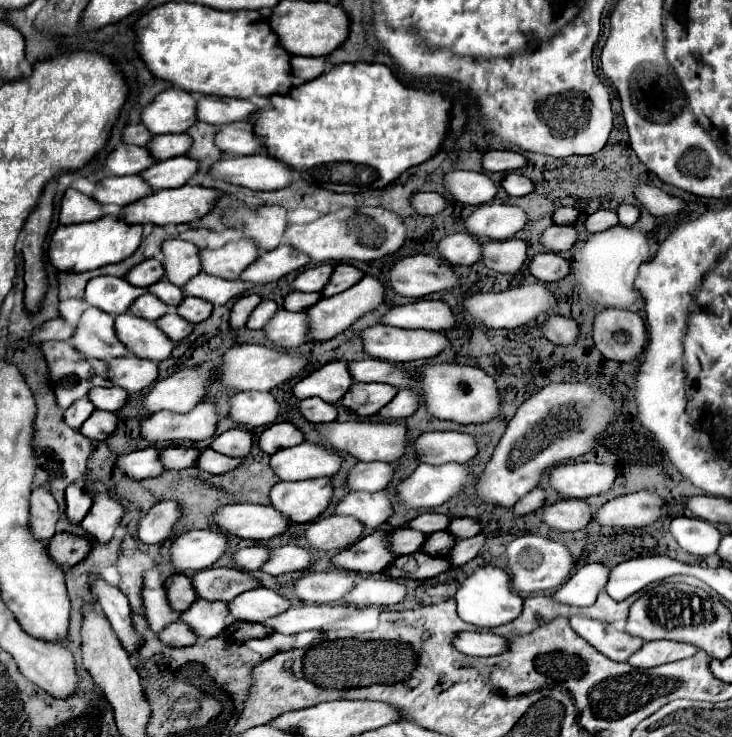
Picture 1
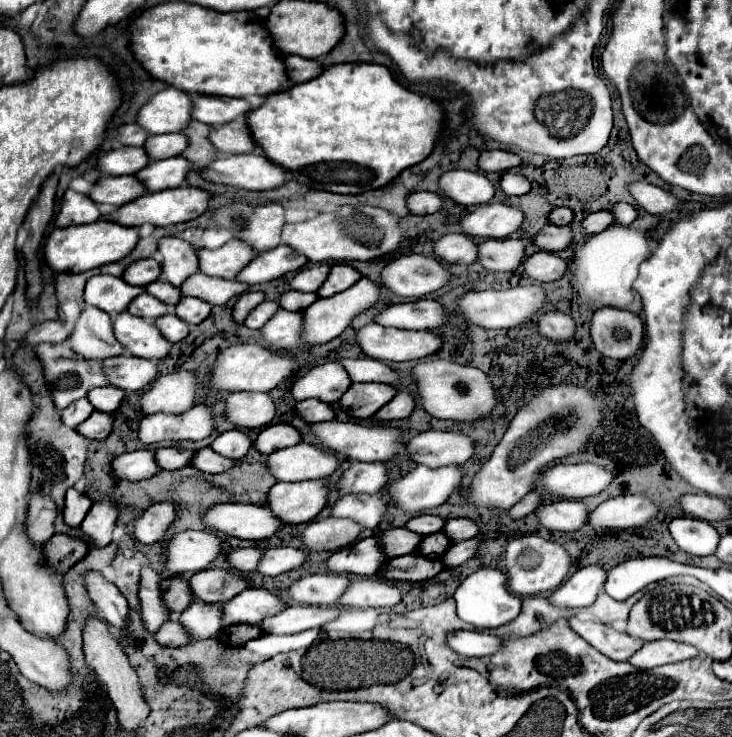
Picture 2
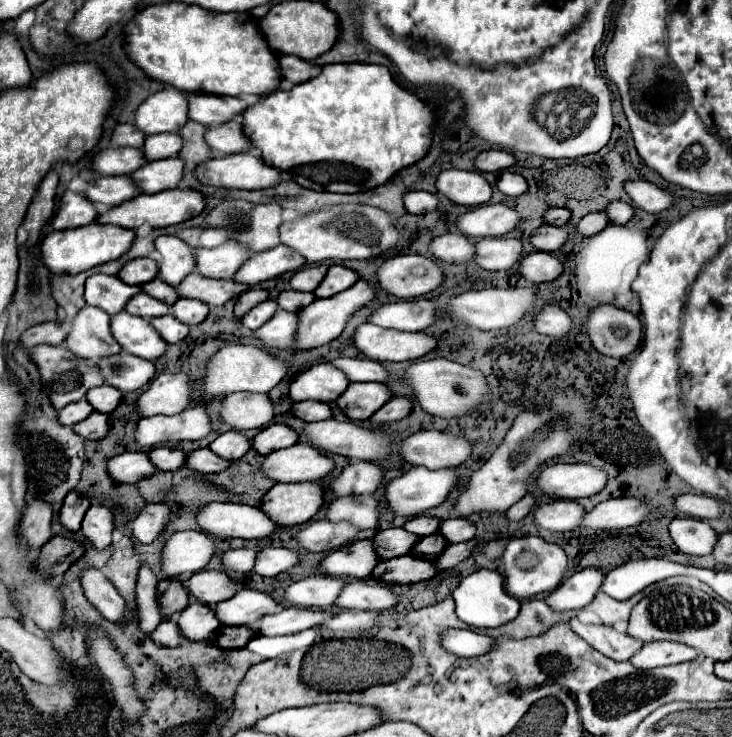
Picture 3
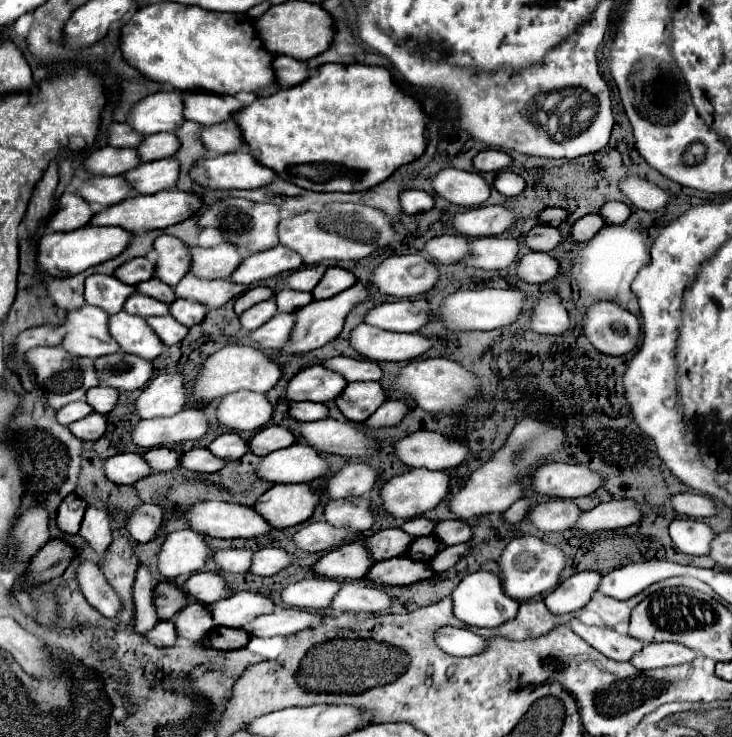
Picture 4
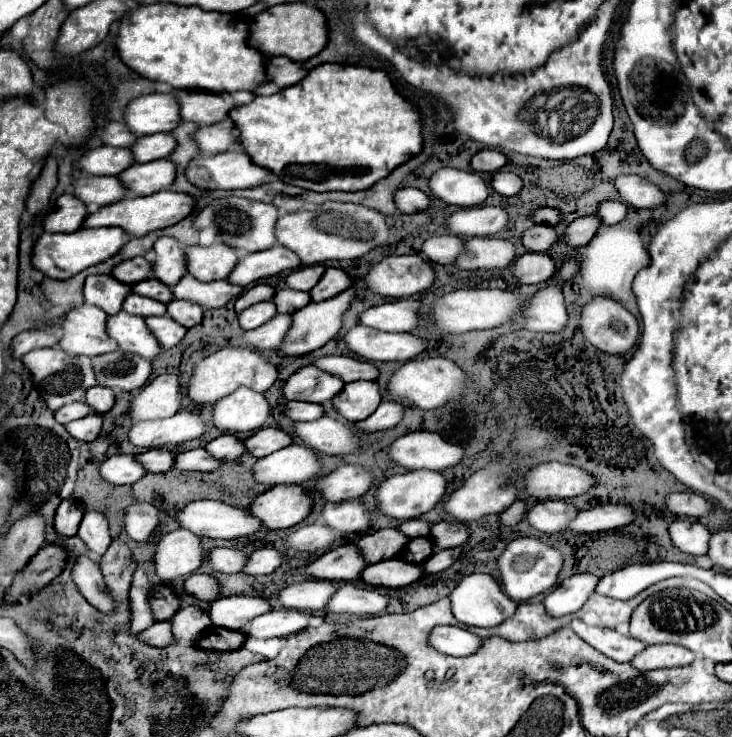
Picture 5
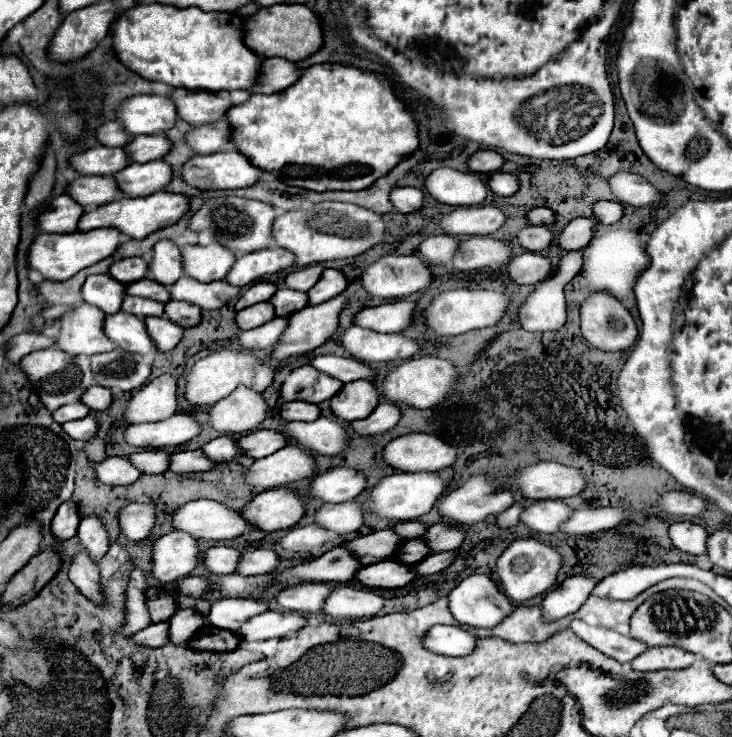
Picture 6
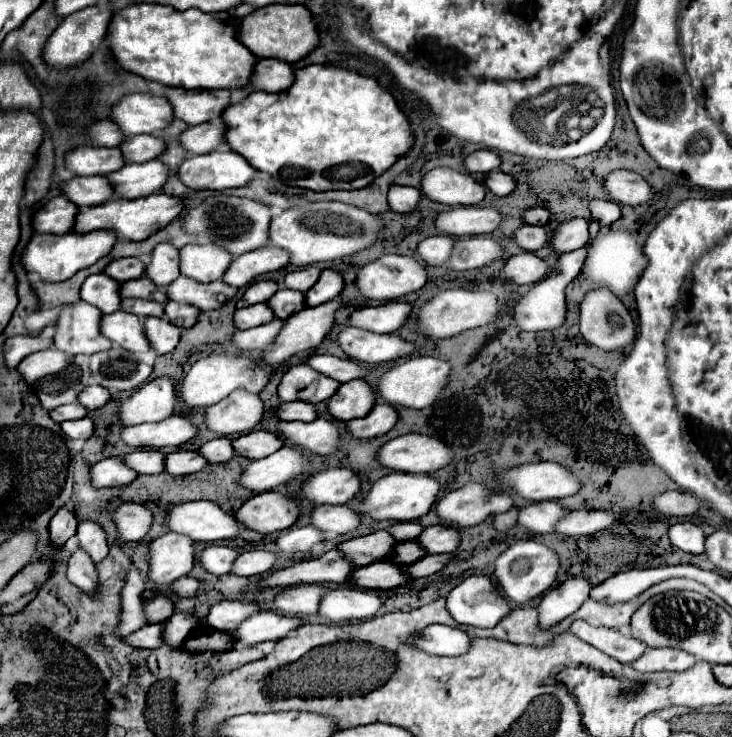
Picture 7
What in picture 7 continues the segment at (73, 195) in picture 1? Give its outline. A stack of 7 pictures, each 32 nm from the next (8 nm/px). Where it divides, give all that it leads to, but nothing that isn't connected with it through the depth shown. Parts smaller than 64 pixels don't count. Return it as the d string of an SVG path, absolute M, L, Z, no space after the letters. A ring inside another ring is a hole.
M56 196L34 212L32 228L40 234L66 234L72 230L76 214L78 208L70 200L64 200L64 196Z

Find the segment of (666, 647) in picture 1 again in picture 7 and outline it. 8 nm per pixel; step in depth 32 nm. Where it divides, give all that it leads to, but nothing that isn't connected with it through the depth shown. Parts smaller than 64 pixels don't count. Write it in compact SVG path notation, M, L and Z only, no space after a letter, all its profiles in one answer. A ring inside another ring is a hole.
M648 648L642 658L632 662L632 668L638 672L684 672L696 664L696 658L688 652L676 648Z

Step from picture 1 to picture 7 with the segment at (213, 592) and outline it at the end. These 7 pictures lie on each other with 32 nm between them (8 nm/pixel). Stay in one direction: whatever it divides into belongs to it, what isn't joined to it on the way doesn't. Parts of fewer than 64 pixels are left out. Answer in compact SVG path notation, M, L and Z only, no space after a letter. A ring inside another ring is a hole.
M182 576L180 580L176 580L170 590L172 594L176 594L178 598L188 598L188 596L194 596L196 590L200 588L200 582L196 578L188 578L188 576Z

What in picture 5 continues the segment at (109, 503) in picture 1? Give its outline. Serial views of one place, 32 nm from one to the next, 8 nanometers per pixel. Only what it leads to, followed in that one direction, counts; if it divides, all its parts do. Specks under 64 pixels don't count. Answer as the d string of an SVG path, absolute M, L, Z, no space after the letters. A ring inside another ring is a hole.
M88 512L84 514L82 522L80 522L80 530L78 530L80 540L88 546L90 552L98 554L94 558L104 556L104 552L110 546L110 532L108 532L108 522L104 516L100 516L100 512Z

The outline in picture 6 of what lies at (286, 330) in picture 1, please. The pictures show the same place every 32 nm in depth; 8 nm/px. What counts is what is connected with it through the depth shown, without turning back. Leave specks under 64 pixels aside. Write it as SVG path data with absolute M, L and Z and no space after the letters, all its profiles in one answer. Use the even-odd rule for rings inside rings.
M276 316L274 320L270 320L264 326L240 332L238 342L244 350L270 350L278 342L278 338L284 332L286 324L288 324L288 318Z

